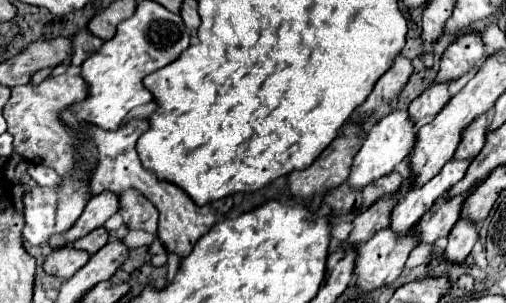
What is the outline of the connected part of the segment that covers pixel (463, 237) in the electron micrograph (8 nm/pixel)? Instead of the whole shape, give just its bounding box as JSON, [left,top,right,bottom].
[445,220,477,264]

